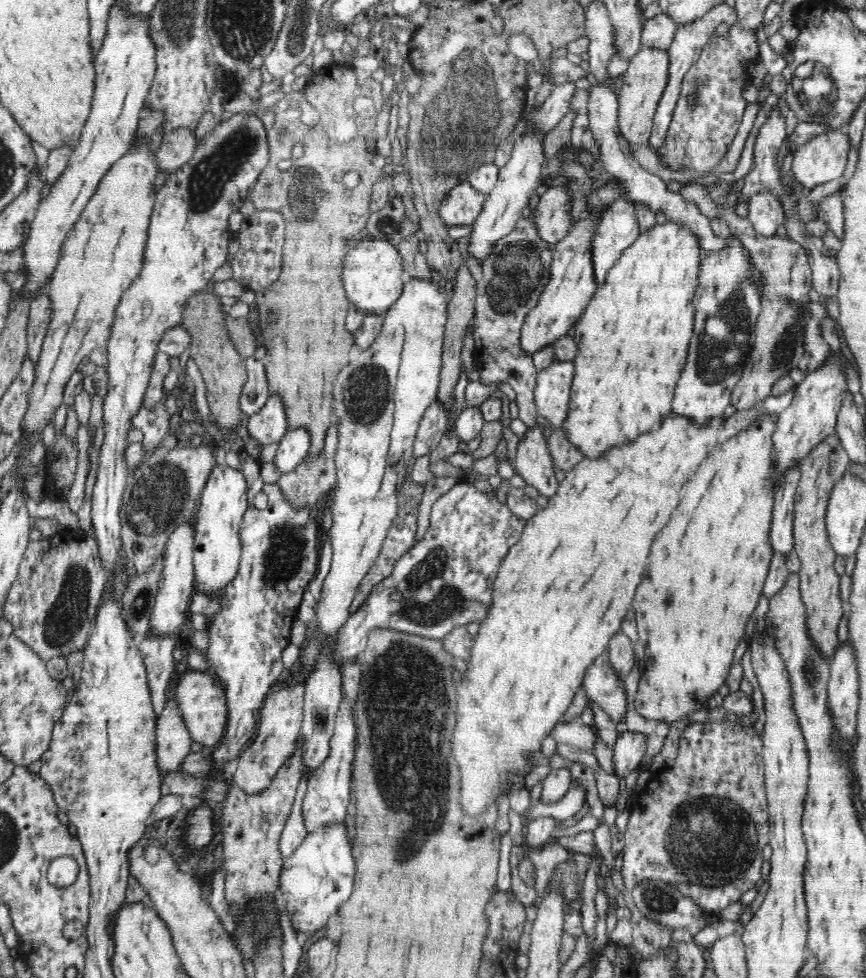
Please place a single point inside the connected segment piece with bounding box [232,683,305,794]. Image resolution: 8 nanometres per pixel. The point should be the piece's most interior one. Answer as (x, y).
(280, 719)

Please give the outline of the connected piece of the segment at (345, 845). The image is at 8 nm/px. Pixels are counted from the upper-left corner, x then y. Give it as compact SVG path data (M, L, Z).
M336 823L307 833L293 854L283 858L279 888L286 901L288 919L302 940L320 930L352 894L356 874L352 848L346 823Z

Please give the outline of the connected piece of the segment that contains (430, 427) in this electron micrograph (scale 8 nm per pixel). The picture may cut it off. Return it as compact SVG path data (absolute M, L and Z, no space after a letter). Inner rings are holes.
M434 399L419 422L415 441L413 442L413 457L428 456L432 449L440 442L447 431L448 415L447 409L440 405L438 399Z

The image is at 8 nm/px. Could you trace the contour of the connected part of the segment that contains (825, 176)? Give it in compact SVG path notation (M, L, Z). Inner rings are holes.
M828 129L825 133L805 142L793 152L792 172L798 184L802 184L806 192L812 190L819 184L830 182L835 178L840 178L846 168L848 152L850 152L850 140L841 130Z

